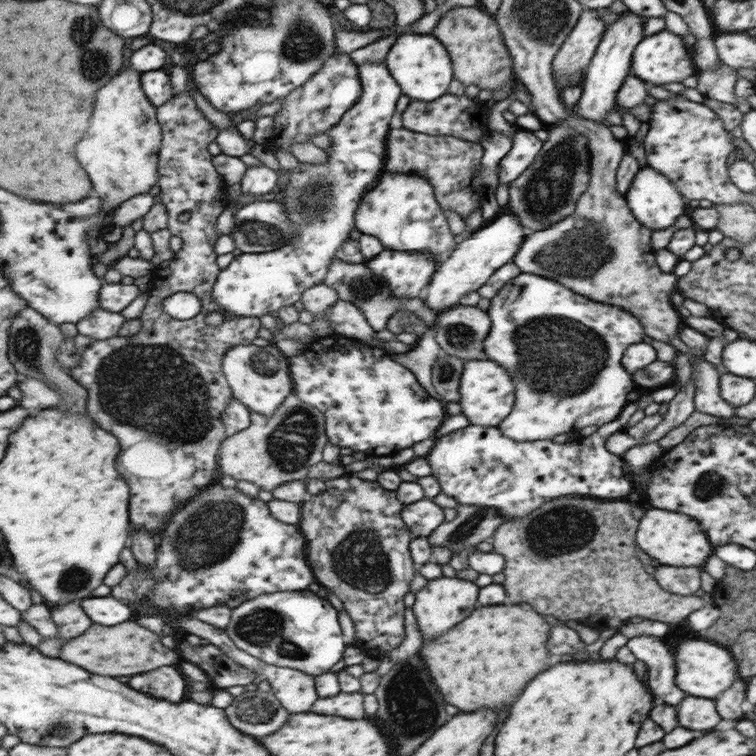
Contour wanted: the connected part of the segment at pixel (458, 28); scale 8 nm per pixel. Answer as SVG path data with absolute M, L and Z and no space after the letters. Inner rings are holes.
M479 6L454 7L449 9L430 33L449 52L453 63L453 77L464 86L477 86L480 90L499 90L509 84L513 62L509 51L501 42L502 34L497 32L496 20L479 12Z

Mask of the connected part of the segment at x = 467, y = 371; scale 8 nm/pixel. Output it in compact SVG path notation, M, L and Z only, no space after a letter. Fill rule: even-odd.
M467 361L463 363L463 370L458 382L460 414L466 417L469 425L494 426L509 415L515 401L515 386L513 379L505 367L491 361Z

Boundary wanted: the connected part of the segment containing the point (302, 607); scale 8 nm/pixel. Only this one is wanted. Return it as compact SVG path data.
M307 590L261 594L261 596L245 600L230 609L230 619L224 631L239 650L267 664L300 670L311 676L329 671L331 666L335 666L341 660L343 650L345 650L333 605L323 598L317 598L315 594L311 594Z

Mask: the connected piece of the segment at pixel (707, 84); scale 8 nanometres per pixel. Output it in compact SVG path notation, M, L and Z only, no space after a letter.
M719 62L717 70L701 71L696 76L695 90L704 98L721 103L736 104L734 84L736 81L736 70Z

